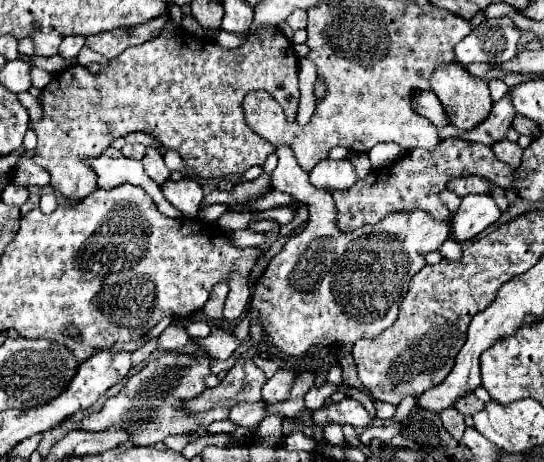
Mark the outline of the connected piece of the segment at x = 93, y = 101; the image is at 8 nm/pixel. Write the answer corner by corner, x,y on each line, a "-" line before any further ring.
169,20
153,42
149,40
141,46
127,48
97,76
89,74
89,70
83,66
69,66
67,70
55,74
39,96
45,112
43,120
29,124
39,138
33,162
49,172
49,184
67,200
83,200
97,188
97,176
93,176
93,170
85,164
85,160
99,156
115,138
131,132
145,132
155,136
163,146
177,150
189,170
201,178
225,178
231,174
241,174
251,166
263,166
265,158
275,152
273,144
261,140
261,136
247,128
243,116
243,98
253,90
269,92
279,104
283,104
287,120
295,120
299,108
297,56
291,42
279,32
279,28
259,28
241,48
225,50
207,38
193,38
183,30
175,30
173,22

